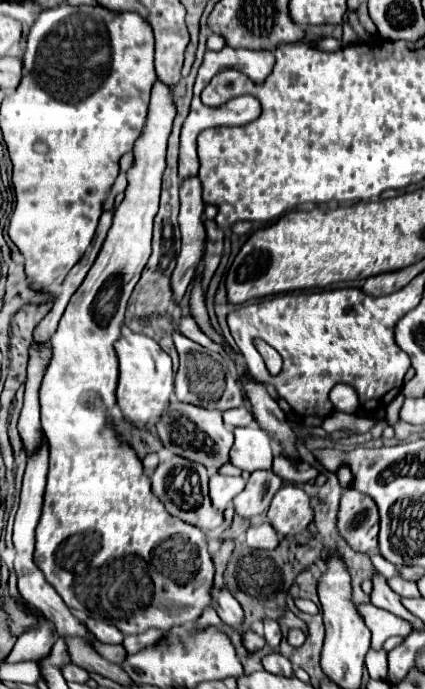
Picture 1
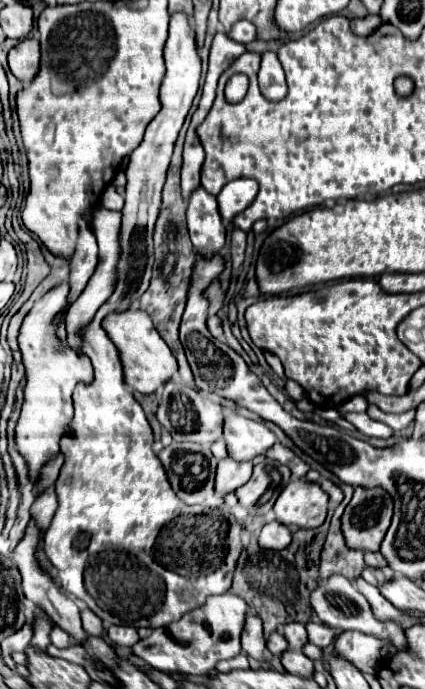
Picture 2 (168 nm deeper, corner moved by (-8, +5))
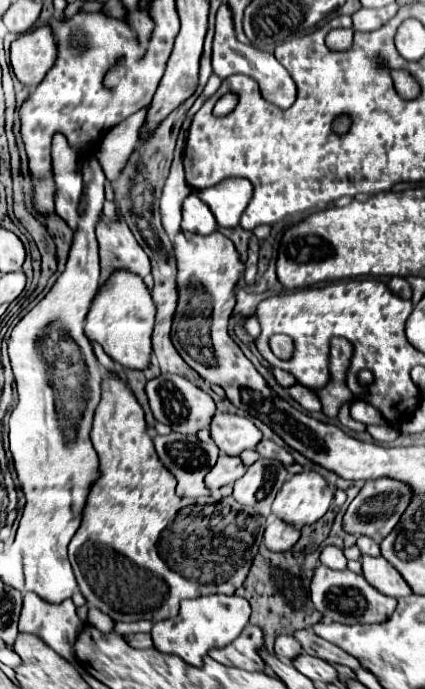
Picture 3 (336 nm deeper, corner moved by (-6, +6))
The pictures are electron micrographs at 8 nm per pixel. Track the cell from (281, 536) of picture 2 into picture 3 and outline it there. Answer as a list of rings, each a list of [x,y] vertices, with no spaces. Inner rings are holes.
[[[274,519],[264,531],[264,545],[270,551],[288,551],[300,539],[300,531],[280,519]]]

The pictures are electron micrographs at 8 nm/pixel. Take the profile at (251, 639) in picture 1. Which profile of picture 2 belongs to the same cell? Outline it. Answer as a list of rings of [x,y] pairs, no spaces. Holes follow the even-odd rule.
[[[270,634],[270,636],[268,636],[268,640],[266,640],[266,646],[268,646],[268,650],[270,650],[272,654],[280,656],[280,654],[282,654],[282,650],[286,650],[288,642],[286,642],[286,638],[282,638],[280,634]]]

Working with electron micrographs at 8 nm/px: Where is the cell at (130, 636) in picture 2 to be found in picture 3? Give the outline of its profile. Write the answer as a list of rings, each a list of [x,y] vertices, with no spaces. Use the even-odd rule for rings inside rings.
[[[136,633],[136,635],[126,637],[126,639],[128,639],[128,643],[130,643],[132,647],[138,647],[138,649],[148,649],[148,647],[154,645],[150,633]]]

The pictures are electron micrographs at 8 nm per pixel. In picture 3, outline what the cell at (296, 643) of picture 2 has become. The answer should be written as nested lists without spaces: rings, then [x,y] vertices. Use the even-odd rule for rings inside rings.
[[[302,629],[298,633],[294,633],[294,637],[300,641],[304,653],[310,653],[310,655],[316,655],[328,663],[342,663],[342,665],[348,665],[350,669],[358,671],[360,665],[354,657],[350,657],[346,651],[342,651],[340,647],[324,641],[322,637],[318,637],[314,631],[310,629]]]

